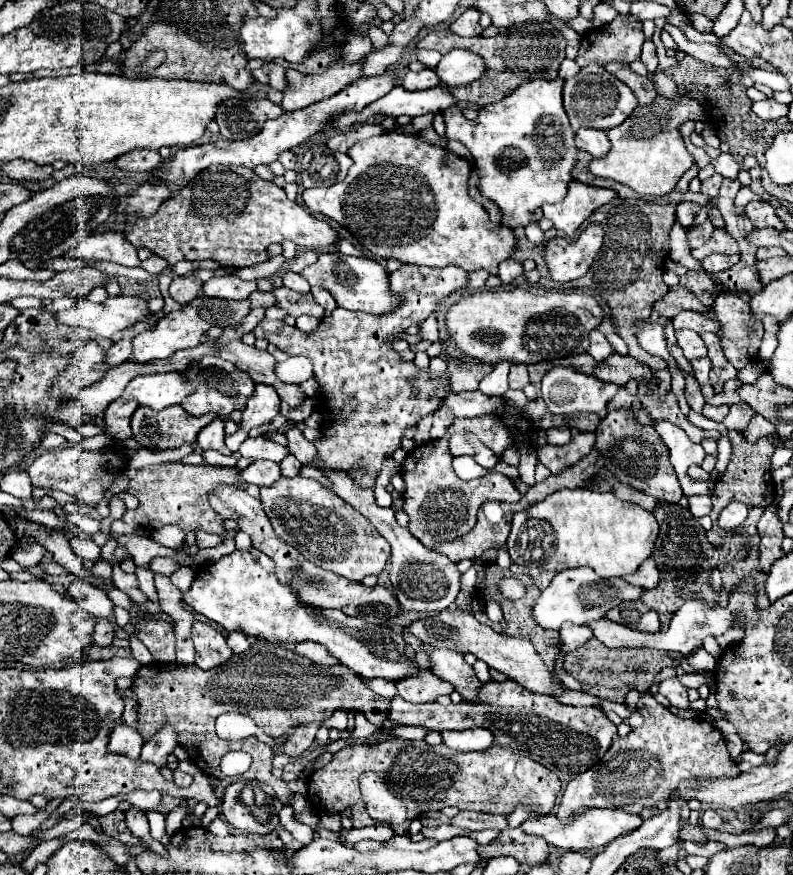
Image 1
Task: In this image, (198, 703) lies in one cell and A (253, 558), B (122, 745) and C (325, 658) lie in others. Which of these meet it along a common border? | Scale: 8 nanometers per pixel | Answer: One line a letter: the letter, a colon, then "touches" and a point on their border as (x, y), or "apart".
A: touches (276, 642)
B: touches (140, 735)
C: touches (311, 660)

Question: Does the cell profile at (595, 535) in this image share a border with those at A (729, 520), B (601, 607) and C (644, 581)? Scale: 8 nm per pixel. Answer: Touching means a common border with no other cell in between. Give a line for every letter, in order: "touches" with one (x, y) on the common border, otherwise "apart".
A: apart
B: touches (590, 569)
C: touches (637, 567)

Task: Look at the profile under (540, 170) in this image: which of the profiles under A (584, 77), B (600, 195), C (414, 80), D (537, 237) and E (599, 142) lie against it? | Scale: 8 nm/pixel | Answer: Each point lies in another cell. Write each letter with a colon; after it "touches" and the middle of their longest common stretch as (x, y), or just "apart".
A: touches (565, 109)
B: touches (566, 190)
C: apart
D: touches (531, 221)
E: touches (574, 141)

